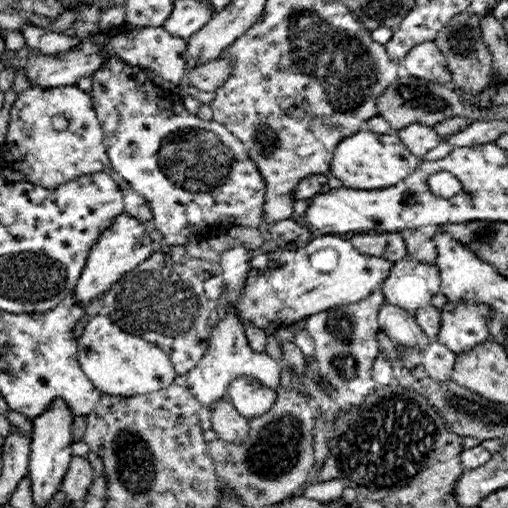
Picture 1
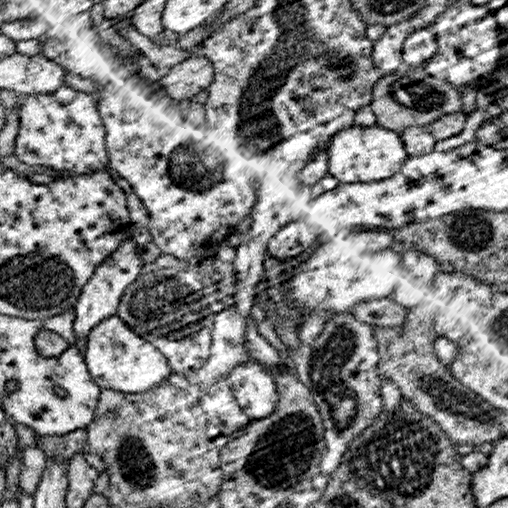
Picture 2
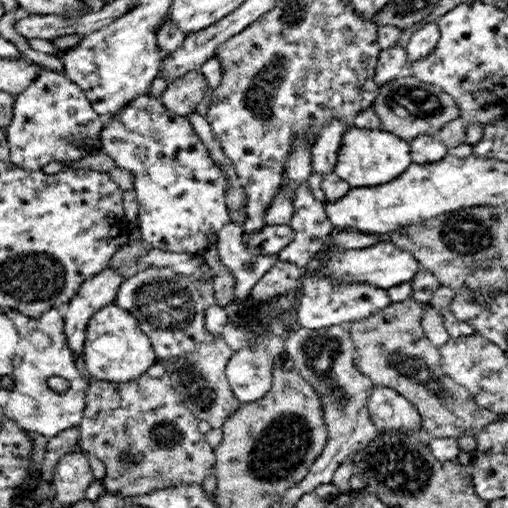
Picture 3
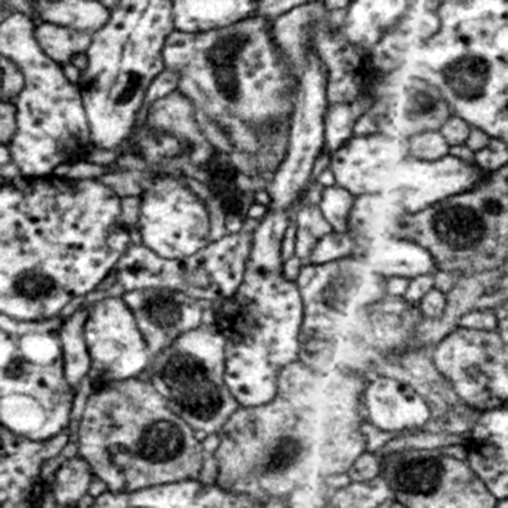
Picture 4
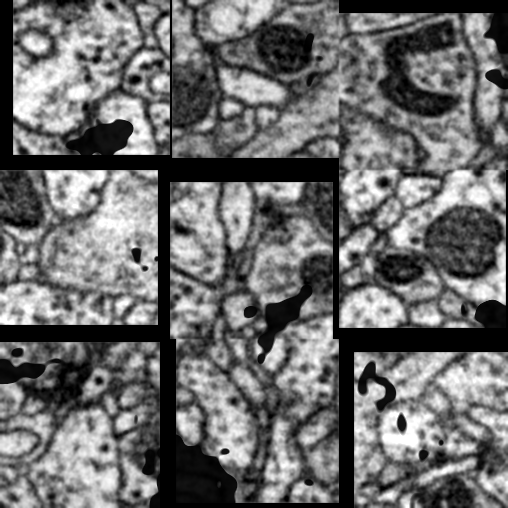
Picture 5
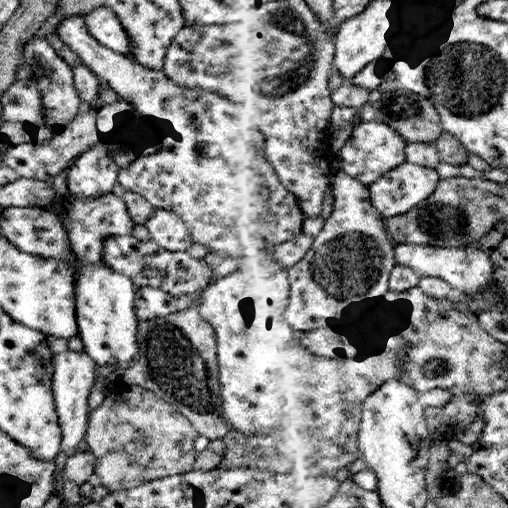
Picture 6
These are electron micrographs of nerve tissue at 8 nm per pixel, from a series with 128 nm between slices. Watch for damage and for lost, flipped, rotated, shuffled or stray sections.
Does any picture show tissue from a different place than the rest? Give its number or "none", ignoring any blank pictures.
none

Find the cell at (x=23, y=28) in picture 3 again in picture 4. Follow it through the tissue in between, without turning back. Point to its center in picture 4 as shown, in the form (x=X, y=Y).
(x=62, y=43)

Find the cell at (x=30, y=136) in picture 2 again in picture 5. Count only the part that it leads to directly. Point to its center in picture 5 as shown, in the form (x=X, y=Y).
(x=232, y=432)

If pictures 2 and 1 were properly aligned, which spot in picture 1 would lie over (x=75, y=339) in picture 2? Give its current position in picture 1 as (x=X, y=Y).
(x=70, y=335)

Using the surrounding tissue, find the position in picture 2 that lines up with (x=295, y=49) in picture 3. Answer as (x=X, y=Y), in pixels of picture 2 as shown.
(x=290, y=45)

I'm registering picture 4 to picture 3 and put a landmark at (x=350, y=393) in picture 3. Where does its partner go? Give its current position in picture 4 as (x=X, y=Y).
(x=350, y=386)

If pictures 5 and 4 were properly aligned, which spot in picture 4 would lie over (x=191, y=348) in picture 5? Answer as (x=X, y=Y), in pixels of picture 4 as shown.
(x=14, y=22)

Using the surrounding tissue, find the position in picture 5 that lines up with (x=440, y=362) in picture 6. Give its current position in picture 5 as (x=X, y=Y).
(x=455, y=381)

